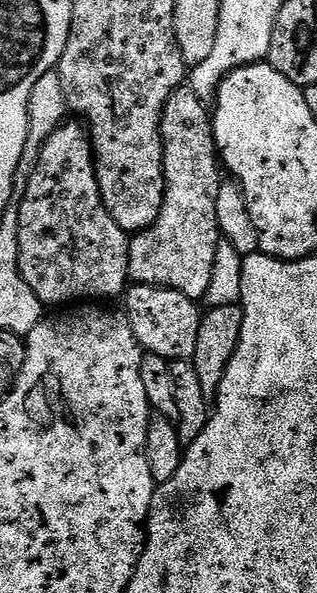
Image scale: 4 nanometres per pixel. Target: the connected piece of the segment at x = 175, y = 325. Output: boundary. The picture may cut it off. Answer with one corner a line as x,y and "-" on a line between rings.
133,284
124,291
124,300
123,313
142,351
163,356
170,363
192,359
195,344
199,340
199,324
203,313
202,307
194,299
183,296
183,292
167,288

